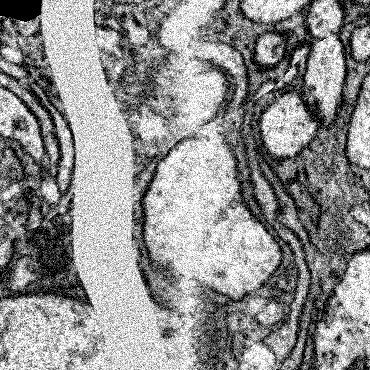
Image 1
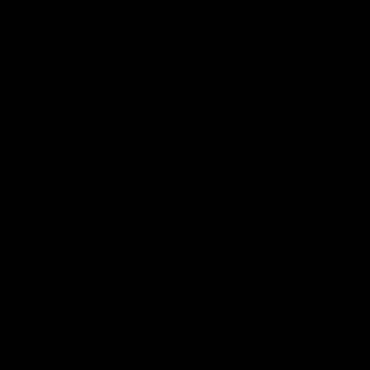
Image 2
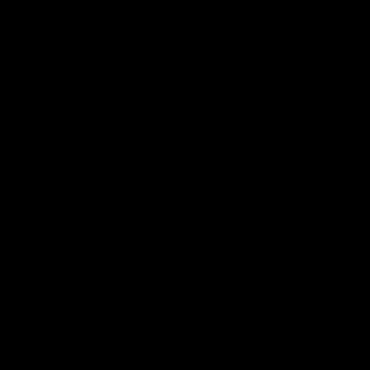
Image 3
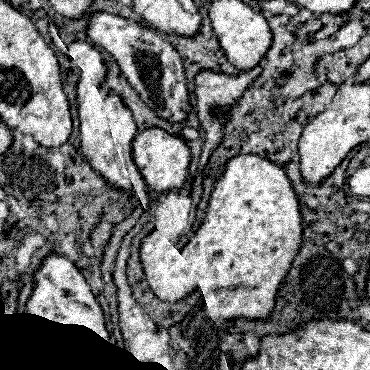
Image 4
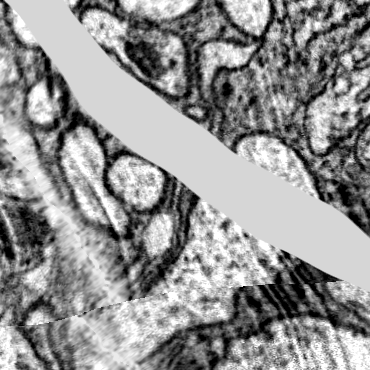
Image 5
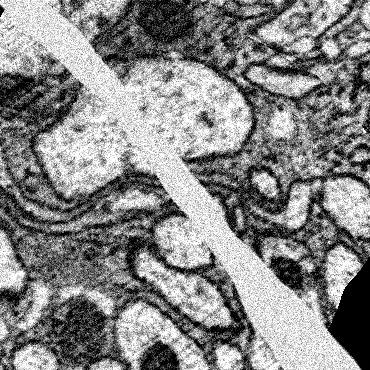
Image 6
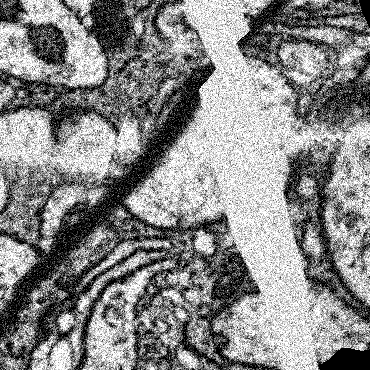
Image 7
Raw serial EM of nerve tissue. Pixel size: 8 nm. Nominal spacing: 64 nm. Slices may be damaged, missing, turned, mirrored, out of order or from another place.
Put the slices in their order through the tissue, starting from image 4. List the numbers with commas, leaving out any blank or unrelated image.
4, 5, 6, 1, 7

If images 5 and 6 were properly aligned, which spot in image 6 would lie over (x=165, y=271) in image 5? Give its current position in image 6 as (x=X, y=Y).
(x=100, y=179)

